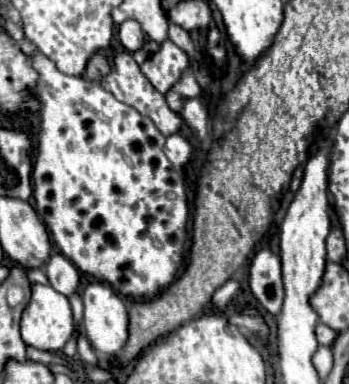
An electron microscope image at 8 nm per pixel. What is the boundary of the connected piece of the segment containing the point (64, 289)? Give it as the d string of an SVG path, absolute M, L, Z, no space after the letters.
M61 254L49 258L45 266L45 274L49 278L49 284L63 296L71 296L79 284L79 270L75 268L73 262L69 262Z

